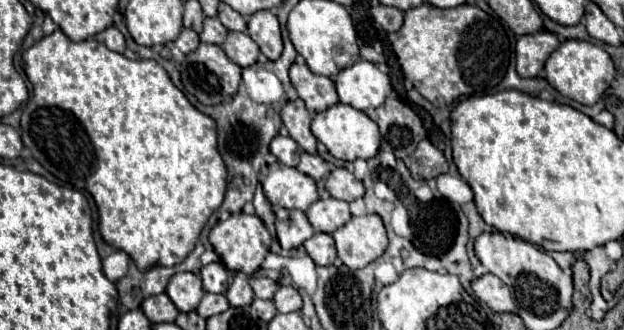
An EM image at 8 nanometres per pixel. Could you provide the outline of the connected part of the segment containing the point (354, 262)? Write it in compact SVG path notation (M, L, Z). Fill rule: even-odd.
M380 215L352 217L346 225L332 233L338 249L338 257L350 269L362 269L378 259L386 247L388 237Z

